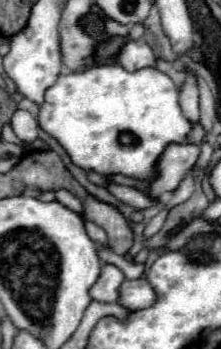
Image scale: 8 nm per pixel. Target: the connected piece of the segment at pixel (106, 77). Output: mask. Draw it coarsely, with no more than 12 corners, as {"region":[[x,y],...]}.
{"region":[[59,76],[39,126],[75,166],[151,182],[193,128],[171,78]]}

